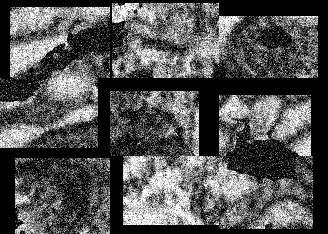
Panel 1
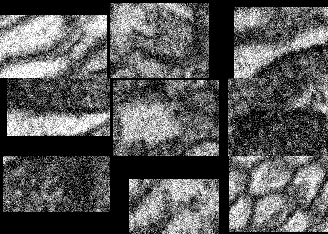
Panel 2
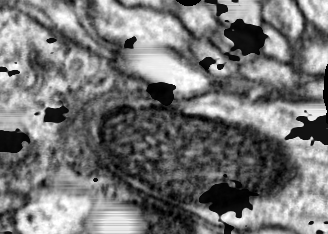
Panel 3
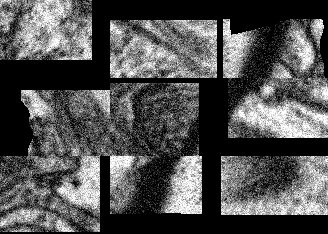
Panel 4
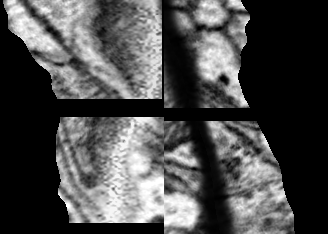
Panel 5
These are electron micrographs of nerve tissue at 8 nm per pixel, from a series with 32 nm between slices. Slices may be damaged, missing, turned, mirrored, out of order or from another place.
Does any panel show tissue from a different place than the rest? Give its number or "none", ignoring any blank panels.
none

